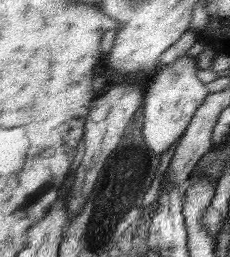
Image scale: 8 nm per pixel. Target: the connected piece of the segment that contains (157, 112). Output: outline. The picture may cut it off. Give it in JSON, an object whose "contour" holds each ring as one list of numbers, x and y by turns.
{"contour":[[185,54,171,64,166,64,154,74,145,88,143,112,143,140,159,157,184,133,195,111,209,96,206,84,200,81,196,58]]}

